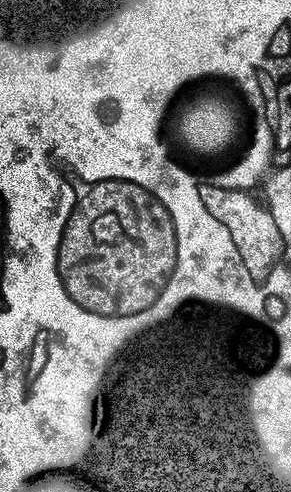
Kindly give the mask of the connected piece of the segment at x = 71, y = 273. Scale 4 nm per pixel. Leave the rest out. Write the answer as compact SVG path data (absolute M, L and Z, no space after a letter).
M64 170L64 182L68 182L68 190L72 190L72 206L68 206L68 214L64 214L64 226L60 226L60 238L56 238L56 254L52 254L52 270L56 270L56 282L60 282L64 298L68 298L76 310L84 310L84 314L92 314L92 318L108 318L108 322L116 322L116 318L136 318L136 314L160 306L160 298L168 294L168 286L176 282L176 266L180 266L180 226L176 226L176 214L168 210L168 202L156 194L156 186L144 186L144 182L136 182L136 178L116 178L116 174L112 174L112 178L84 178L84 174L76 174L76 170Z

